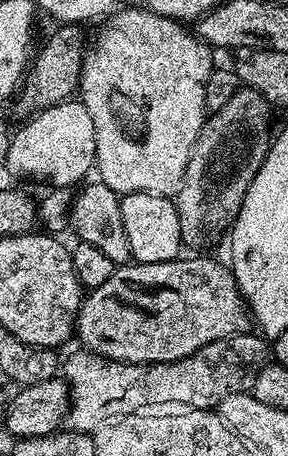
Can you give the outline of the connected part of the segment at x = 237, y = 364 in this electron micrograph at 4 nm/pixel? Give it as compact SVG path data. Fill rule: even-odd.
M240 333L225 337L197 349L189 357L172 363L122 363L95 355L92 351L78 349L71 355L71 360L61 367L62 378L66 379L71 389L71 408L67 410L66 426L72 431L94 433L108 423L122 419L124 415L138 415L148 409L163 409L166 403L176 403L179 409L215 409L225 397L233 393L250 392L253 381L261 369L269 362L269 343L262 334Z

